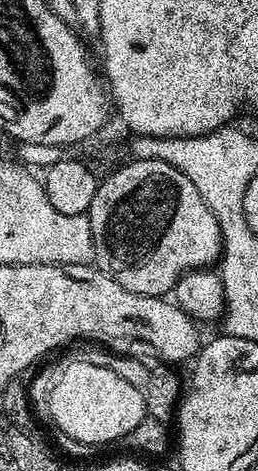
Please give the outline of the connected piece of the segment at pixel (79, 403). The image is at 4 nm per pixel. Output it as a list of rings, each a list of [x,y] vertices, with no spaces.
[[[76,360],[60,372],[47,398],[47,410],[56,428],[75,442],[118,443],[141,424],[145,416],[145,399],[141,390],[129,384],[129,380],[121,380],[117,372]]]

